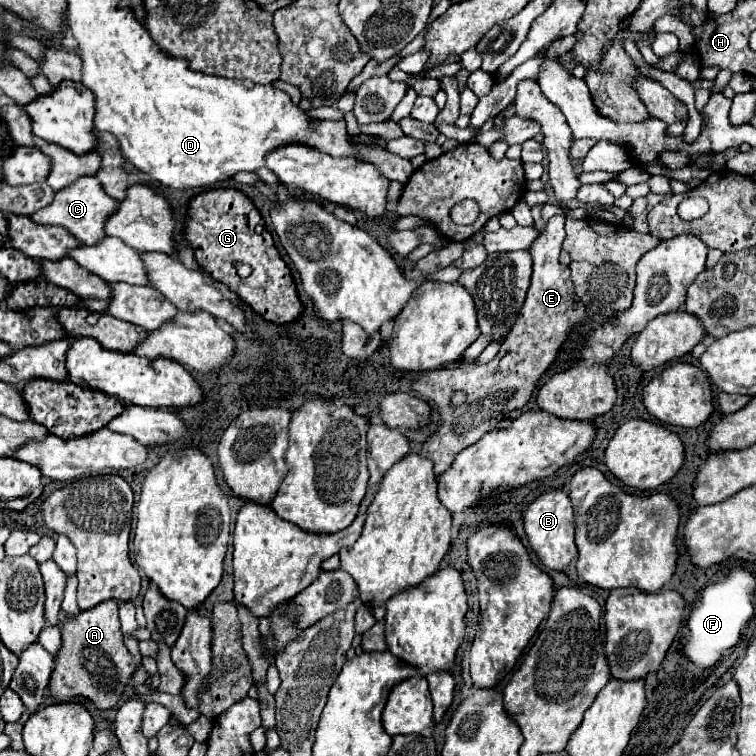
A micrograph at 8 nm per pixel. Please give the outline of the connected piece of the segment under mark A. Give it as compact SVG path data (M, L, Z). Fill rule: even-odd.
M106 600L104 604L96 604L96 608L78 612L72 618L62 618L60 628L62 646L54 656L54 670L48 682L50 696L60 702L74 696L84 696L100 710L116 706L124 686L130 682L130 674L134 672L132 656L122 642L118 602Z

